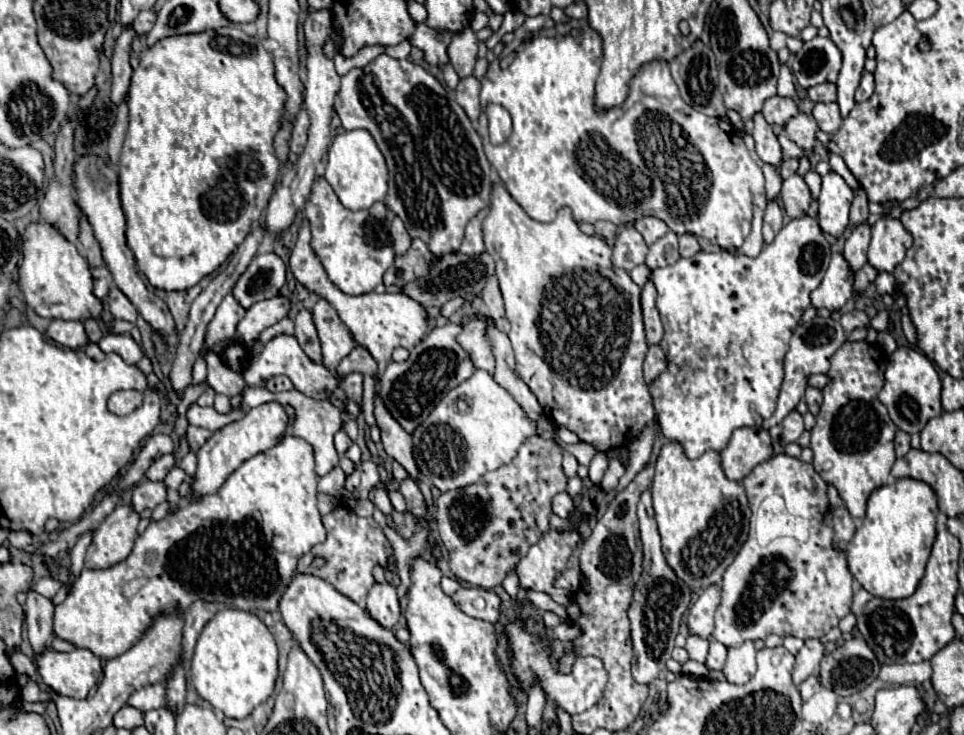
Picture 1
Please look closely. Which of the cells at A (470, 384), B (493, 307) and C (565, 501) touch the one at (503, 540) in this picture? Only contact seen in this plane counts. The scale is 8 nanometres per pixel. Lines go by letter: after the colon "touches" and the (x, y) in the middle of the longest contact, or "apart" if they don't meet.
A: touches (493, 469)
B: apart
C: touches (554, 497)

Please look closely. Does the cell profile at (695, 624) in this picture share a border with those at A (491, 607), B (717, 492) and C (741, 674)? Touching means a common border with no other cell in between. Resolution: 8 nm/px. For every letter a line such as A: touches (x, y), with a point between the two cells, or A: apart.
A: apart
B: touches (707, 587)
C: apart

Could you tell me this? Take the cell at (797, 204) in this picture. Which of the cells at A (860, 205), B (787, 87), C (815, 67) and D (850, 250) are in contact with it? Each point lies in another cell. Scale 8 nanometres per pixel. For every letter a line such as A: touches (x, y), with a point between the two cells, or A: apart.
A: apart
B: apart
C: apart
D: apart

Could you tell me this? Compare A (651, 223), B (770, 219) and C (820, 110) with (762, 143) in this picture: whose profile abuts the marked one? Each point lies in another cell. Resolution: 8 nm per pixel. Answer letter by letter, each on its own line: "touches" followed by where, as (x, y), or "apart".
A: apart
B: apart
C: apart

